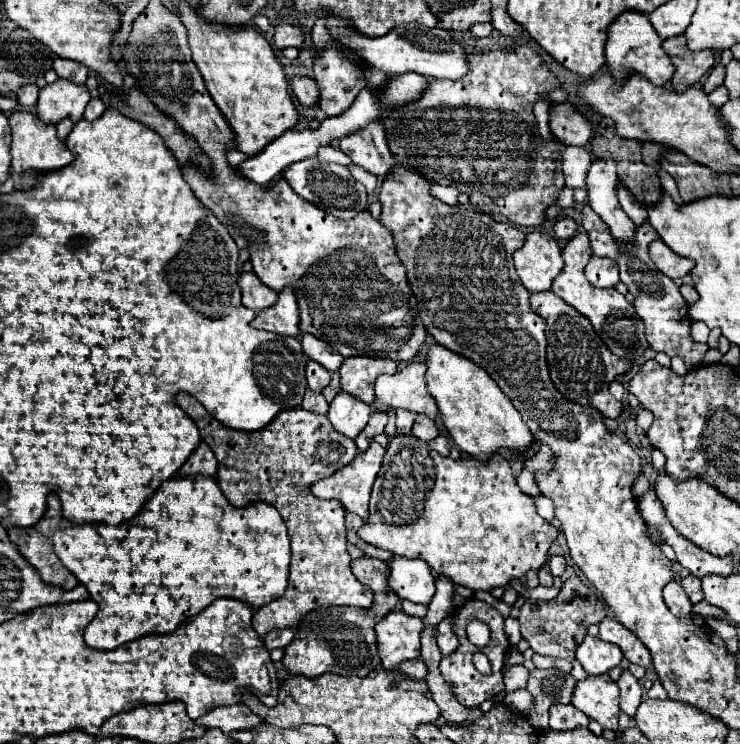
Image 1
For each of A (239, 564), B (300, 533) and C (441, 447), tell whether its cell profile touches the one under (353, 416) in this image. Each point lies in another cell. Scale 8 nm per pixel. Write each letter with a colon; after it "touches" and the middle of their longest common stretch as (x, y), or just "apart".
A: apart
B: touches (337, 430)
C: apart

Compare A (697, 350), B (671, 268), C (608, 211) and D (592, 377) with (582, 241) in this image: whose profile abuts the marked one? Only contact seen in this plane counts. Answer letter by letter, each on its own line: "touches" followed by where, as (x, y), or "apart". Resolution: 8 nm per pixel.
A: touches (642, 323)
B: apart
C: apart
D: touches (591, 325)

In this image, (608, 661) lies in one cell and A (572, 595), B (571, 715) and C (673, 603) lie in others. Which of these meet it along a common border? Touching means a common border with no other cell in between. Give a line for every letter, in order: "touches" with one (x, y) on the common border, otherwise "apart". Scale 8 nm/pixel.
A: touches (579, 644)
B: apart
C: apart

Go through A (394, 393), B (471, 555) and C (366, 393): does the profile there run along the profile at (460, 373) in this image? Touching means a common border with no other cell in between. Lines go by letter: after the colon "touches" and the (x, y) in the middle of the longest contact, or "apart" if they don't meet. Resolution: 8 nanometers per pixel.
A: touches (427, 389)
B: touches (480, 459)
C: apart

